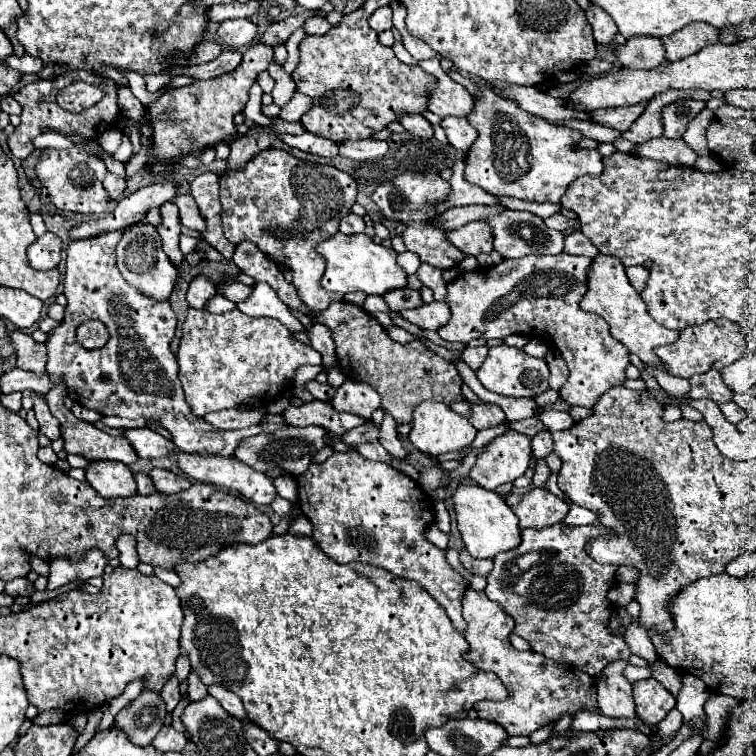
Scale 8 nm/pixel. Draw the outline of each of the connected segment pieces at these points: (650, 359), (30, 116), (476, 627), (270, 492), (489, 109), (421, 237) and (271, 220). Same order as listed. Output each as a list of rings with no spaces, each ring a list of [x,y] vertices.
[[[598,254],[598,258],[592,260],[590,270],[588,270],[588,290],[582,296],[580,308],[586,312],[596,312],[600,314],[608,324],[610,324],[610,334],[622,342],[632,354],[636,354],[644,364],[648,366],[658,366],[658,356],[654,356],[654,348],[660,344],[666,344],[666,338],[678,338],[678,332],[664,328],[662,324],[654,322],[654,318],[648,314],[644,300],[640,294],[630,286],[624,266],[618,258],[614,256],[604,256]]]
[[[72,72],[72,74],[64,74],[64,76],[58,76],[58,78],[52,78],[52,80],[36,80],[36,82],[32,82],[32,84],[24,84],[24,86],[20,86],[20,88],[14,92],[14,100],[22,106],[22,116],[20,116],[22,122],[20,122],[20,126],[16,126],[14,132],[8,136],[8,148],[10,148],[12,156],[16,156],[16,158],[20,158],[20,160],[24,160],[26,156],[30,156],[30,152],[32,152],[32,148],[34,148],[34,146],[32,146],[32,138],[38,136],[38,134],[42,134],[46,128],[52,128],[52,130],[58,132],[58,134],[80,134],[80,136],[84,136],[84,138],[96,140],[108,126],[116,124],[116,118],[118,118],[120,110],[118,110],[118,106],[116,106],[116,90],[114,90],[114,84],[110,84],[110,82],[102,82],[102,84],[100,84],[102,90],[106,92],[106,96],[104,96],[100,102],[96,102],[94,106],[90,106],[88,110],[84,110],[84,112],[70,114],[70,112],[66,112],[64,108],[58,106],[58,102],[56,102],[56,92],[58,92],[60,88],[68,86],[70,82],[78,80],[78,78],[84,78],[84,80],[90,82],[90,84],[98,84],[98,82],[100,82],[96,76],[92,76],[92,74],[88,74],[88,72]]]
[[[472,588],[466,590],[462,598],[462,616],[466,620],[464,638],[470,646],[466,658],[474,666],[486,672],[494,672],[510,694],[504,702],[476,702],[474,708],[478,718],[500,724],[510,736],[530,736],[534,730],[558,722],[564,714],[574,716],[580,710],[598,712],[594,678],[572,666],[562,666],[554,660],[546,660],[538,652],[514,650],[508,640],[514,628],[514,620],[502,610],[502,606],[498,606],[498,602],[488,600],[484,592],[476,592]]]
[[[178,452],[176,454],[176,462],[178,468],[192,480],[196,482],[204,482],[204,484],[214,484],[214,486],[224,486],[230,492],[242,494],[246,496],[250,502],[254,504],[270,504],[276,498],[276,490],[274,490],[274,482],[270,478],[266,478],[266,474],[246,466],[244,462],[236,460],[236,458],[224,458],[218,454],[212,456],[200,456],[200,454],[188,454],[188,452]]]
[[[462,74],[462,76],[470,78],[480,88],[480,96],[476,98],[476,108],[468,116],[470,124],[476,126],[480,136],[470,146],[466,160],[464,160],[466,162],[466,168],[464,168],[466,182],[480,186],[482,190],[486,190],[488,194],[494,194],[494,196],[514,196],[514,198],[528,200],[528,202],[558,202],[558,198],[566,192],[566,186],[570,182],[574,182],[576,178],[580,178],[584,174],[594,174],[594,176],[602,174],[602,168],[604,168],[602,156],[596,150],[584,148],[578,152],[574,148],[574,144],[582,138],[576,130],[570,130],[564,126],[554,126],[546,120],[540,120],[540,118],[524,112],[516,102],[502,100],[478,76],[472,76],[472,74]]]
[[[400,172],[392,182],[382,184],[374,192],[374,198],[372,198],[380,206],[380,210],[386,218],[406,224],[406,230],[402,232],[406,250],[418,254],[422,262],[426,262],[434,268],[440,268],[440,270],[448,270],[452,266],[456,268],[462,262],[462,258],[466,256],[464,252],[460,252],[458,248],[454,248],[452,244],[446,242],[444,230],[430,226],[430,220],[436,216],[434,214],[436,202],[442,202],[448,194],[450,194],[450,184],[434,172],[424,172],[424,174],[420,174],[420,172]]]
[[[264,150],[252,162],[248,162],[244,170],[238,170],[236,174],[222,174],[220,176],[220,202],[222,202],[224,236],[232,244],[240,244],[242,240],[250,240],[270,260],[292,270],[294,272],[294,286],[298,290],[300,300],[308,306],[308,310],[320,312],[328,304],[344,300],[344,296],[338,292],[326,292],[320,286],[320,278],[324,274],[326,260],[314,250],[314,246],[318,242],[330,238],[338,230],[340,218],[350,214],[350,208],[356,200],[356,192],[358,192],[356,180],[346,172],[340,172],[332,166],[302,162],[284,150]]]

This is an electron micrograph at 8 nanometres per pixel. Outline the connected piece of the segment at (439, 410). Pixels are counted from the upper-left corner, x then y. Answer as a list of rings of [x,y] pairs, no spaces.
[[[422,402],[414,410],[412,430],[408,440],[428,456],[462,450],[476,436],[476,428],[450,406],[438,402]]]

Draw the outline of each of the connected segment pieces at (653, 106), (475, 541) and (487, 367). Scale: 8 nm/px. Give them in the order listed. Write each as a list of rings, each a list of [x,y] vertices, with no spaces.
[[[670,90],[670,92],[662,92],[662,94],[654,96],[648,102],[646,110],[640,114],[640,118],[632,124],[632,128],[622,134],[622,138],[630,140],[634,144],[642,144],[646,140],[662,136],[662,116],[660,116],[662,108],[676,100],[682,100],[682,98],[688,98],[684,90]]]
[[[462,482],[454,494],[454,512],[456,512],[456,524],[460,530],[460,536],[468,548],[468,552],[474,558],[494,558],[502,550],[512,550],[518,546],[520,540],[520,528],[518,528],[518,518],[514,512],[508,508],[502,496],[498,496],[492,490],[486,490],[478,484],[472,482]]]
[[[496,346],[496,348],[490,348],[484,364],[476,370],[476,376],[480,380],[480,384],[496,394],[502,394],[502,396],[524,396],[524,398],[534,398],[538,394],[542,394],[544,390],[548,390],[548,366],[542,358],[534,358],[534,356],[528,356],[524,350],[518,350],[518,348],[512,348],[512,346]]]

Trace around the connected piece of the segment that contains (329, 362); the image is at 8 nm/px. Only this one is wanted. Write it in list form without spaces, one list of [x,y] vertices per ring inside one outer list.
[[[314,322],[314,324],[310,326],[310,330],[306,330],[306,334],[308,334],[310,340],[312,340],[312,348],[322,354],[322,364],[324,364],[324,366],[338,368],[338,360],[336,360],[336,354],[334,354],[332,332],[330,332],[326,326]]]

